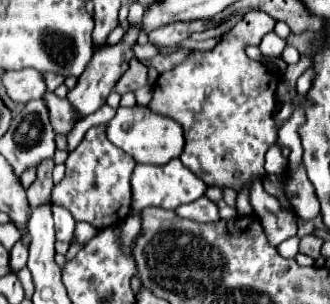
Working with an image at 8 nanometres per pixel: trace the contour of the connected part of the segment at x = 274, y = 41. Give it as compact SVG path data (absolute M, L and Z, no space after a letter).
M268 33L260 43L260 51L264 57L278 57L284 47L286 47L286 41L280 39L276 33Z

